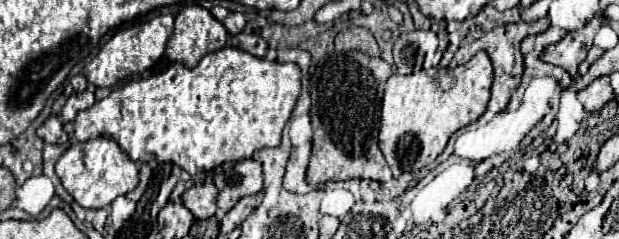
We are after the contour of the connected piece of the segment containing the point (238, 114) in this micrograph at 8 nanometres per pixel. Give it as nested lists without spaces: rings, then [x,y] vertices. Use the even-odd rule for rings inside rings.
[[[224,47],[204,55],[204,59],[192,71],[182,63],[172,63],[160,75],[130,81],[124,87],[114,89],[106,99],[96,101],[90,109],[78,113],[74,121],[74,137],[78,141],[96,137],[114,139],[132,161],[172,161],[190,175],[212,171],[226,161],[248,159],[256,149],[280,145],[282,129],[288,123],[300,95],[300,79],[302,73],[296,63],[266,61],[242,49]]]

